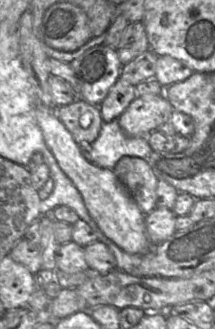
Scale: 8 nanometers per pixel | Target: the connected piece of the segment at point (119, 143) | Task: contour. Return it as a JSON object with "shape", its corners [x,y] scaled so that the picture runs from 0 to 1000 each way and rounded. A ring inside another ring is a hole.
{"shape":[[[549,362],[484,371],[428,435],[428,495],[526,514],[577,474],[688,483],[712,453],[679,413],[600,413],[563,392]]]}

